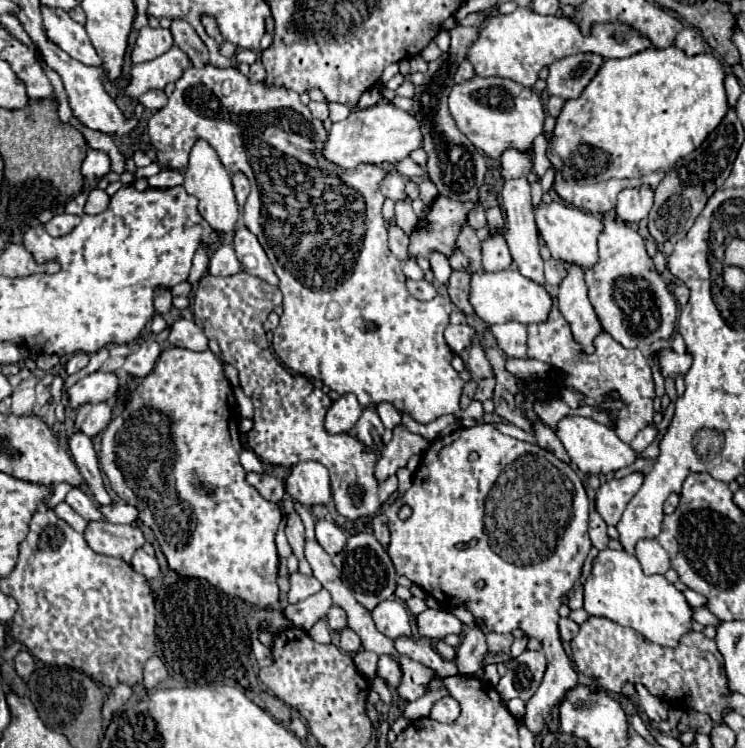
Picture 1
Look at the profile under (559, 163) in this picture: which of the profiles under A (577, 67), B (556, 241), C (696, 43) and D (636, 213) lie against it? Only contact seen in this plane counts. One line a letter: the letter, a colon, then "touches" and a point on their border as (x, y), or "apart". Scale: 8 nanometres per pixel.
A: touches (588, 83)
B: touches (581, 208)
C: touches (686, 52)
D: touches (630, 187)

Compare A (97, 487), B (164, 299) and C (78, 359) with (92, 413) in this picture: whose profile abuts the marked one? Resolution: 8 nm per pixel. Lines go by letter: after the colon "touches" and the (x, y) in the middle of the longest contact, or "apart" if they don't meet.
A: touches (83, 432)
B: apart
C: apart

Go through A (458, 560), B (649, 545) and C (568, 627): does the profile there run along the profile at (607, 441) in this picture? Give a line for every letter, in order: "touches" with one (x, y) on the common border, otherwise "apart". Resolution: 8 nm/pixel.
A: touches (576, 469)
B: apart
C: apart

